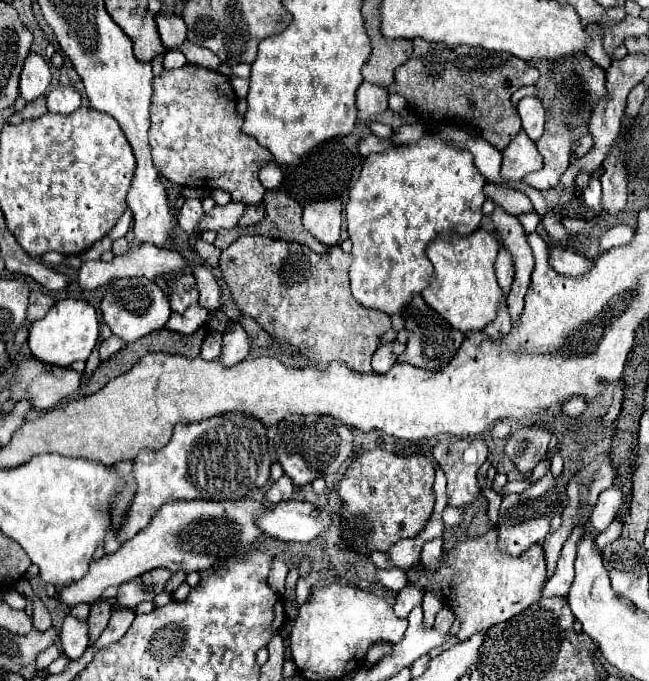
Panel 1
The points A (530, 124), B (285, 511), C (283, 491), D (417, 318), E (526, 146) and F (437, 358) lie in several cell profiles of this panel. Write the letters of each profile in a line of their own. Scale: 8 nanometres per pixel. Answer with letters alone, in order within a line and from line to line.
A
B
C
D F
E

